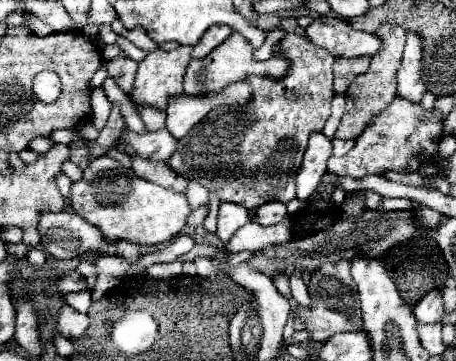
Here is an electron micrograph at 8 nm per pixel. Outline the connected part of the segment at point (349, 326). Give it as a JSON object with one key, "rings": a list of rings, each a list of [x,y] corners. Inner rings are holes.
{"rings":[[[340,258],[334,264],[322,266],[318,272],[312,274],[308,280],[308,290],[312,296],[310,310],[298,308],[296,316],[306,322],[306,330],[312,332],[312,340],[326,342],[336,332],[358,332],[362,330],[362,312],[358,306],[358,290],[354,290],[354,280],[350,274],[350,264],[346,258]]]}

